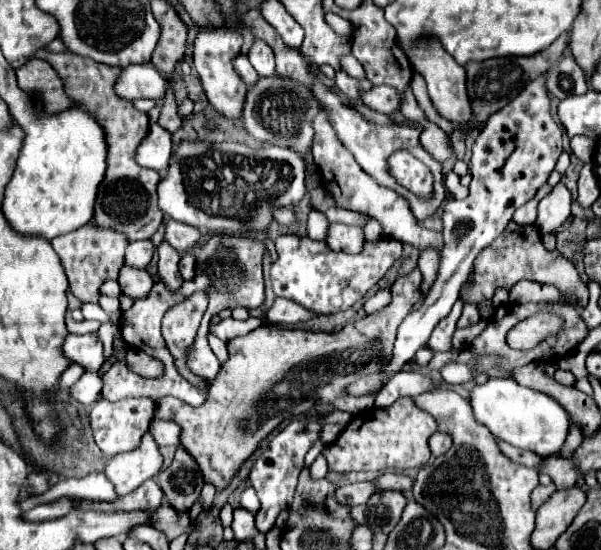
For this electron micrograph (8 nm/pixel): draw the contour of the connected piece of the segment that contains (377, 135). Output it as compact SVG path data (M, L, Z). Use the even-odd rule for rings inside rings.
M314 84L312 86L316 98L320 100L320 104L324 106L324 110L330 114L330 122L340 138L340 142L354 154L356 162L360 164L360 168L370 174L378 184L386 186L386 188L392 188L394 192L398 192L400 196L404 196L408 202L410 202L410 208L412 208L412 214L416 216L416 220L424 220L428 216L432 216L436 212L436 208L442 204L444 196L447 196L447 190L444 188L444 174L442 174L442 166L426 152L422 150L420 146L420 128L418 126L412 126L412 124L390 124L390 126L378 126L366 118L362 118L354 108L350 108L348 104L340 102L338 96L334 96L326 86L322 84ZM396 150L408 150L414 158L418 158L420 162L424 162L432 176L434 176L434 194L430 198L418 198L416 194L410 194L410 190L406 190L404 186L398 186L398 182L394 182L394 178L390 176L388 172L388 158L396 152Z

